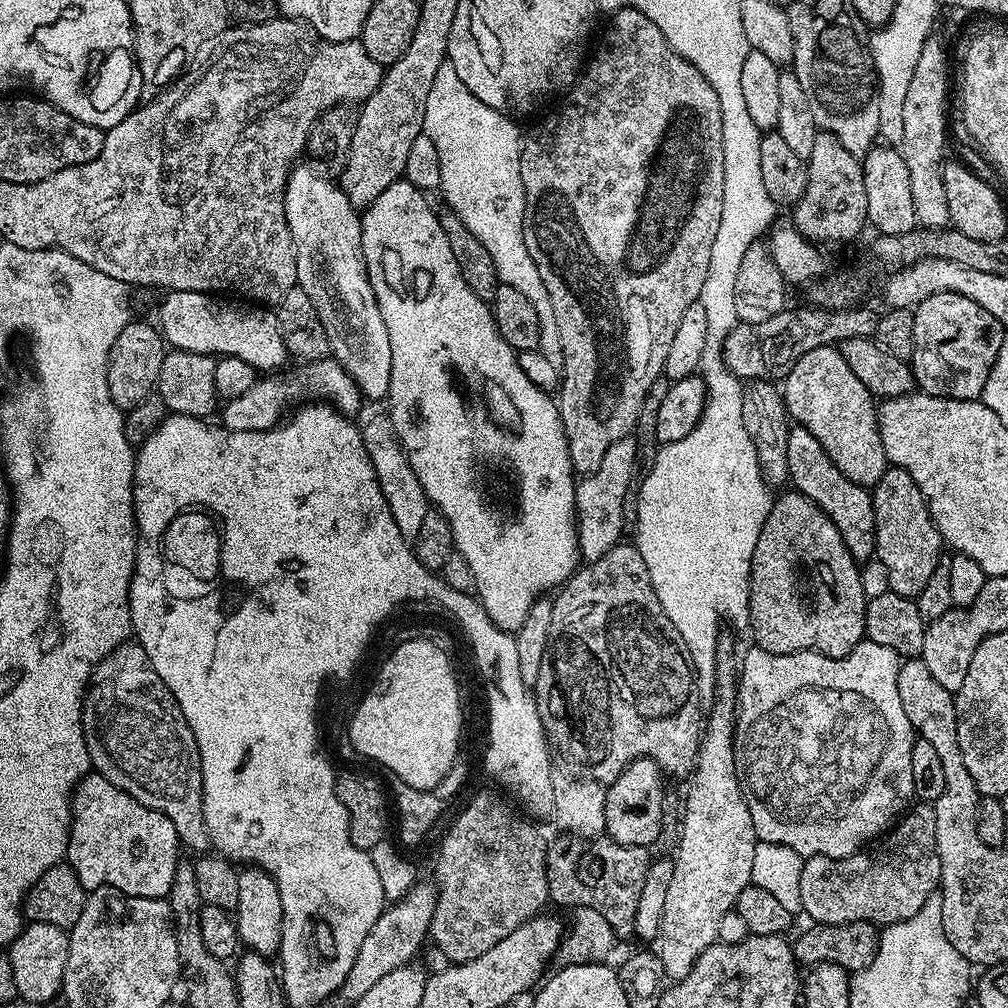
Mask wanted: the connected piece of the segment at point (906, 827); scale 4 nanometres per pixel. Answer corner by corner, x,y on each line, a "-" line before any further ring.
920,802
915,806
909,807
897,819
896,823
879,837
875,842
863,847
859,852
850,854
846,858
826,858
825,856
810,856
807,857
802,866
802,878
800,879
800,903
799,907
804,908
804,912
809,916
809,921
817,924
849,924
850,922
862,922
865,920
867,924
874,924
877,926
887,926
890,924
897,924
903,920
914,918
914,914
918,914
918,910
922,910
922,906
940,887
940,859
938,858
938,846
934,838
934,808
931,803

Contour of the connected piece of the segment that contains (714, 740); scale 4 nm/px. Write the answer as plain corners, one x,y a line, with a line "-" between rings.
728,634
721,635
719,655
716,657
716,694
714,703
707,709
706,719
702,724
702,739
700,742
700,752
696,755
696,767
690,773
688,784
688,801
684,804
684,825
680,828
680,845
676,848
674,853
675,864
673,866
673,878
670,881
670,886
667,887
666,902
662,909
662,918
660,924
660,933
654,941
654,953
660,959
663,968
663,975
671,978
673,981
679,982
688,971
694,966
694,962
700,957
702,953
711,946
717,943
720,932
720,923
727,918
728,912
730,913
735,909
736,899
742,890
752,883
752,871
754,870
754,850
757,846
756,831
754,830
754,822
750,818
750,810
748,803
742,798
742,789
740,787
740,777
736,775
736,763
734,762
734,746
732,739
736,733
736,689
738,687
738,660
737,657
732,657
728,651
732,648
732,640

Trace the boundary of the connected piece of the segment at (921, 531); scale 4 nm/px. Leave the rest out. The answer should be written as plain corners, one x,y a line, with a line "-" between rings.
888,467
871,489
876,523
876,554
888,575
887,587
900,595
914,598
926,586
934,566
942,559
942,541
928,512
928,502
918,490
914,478
901,468

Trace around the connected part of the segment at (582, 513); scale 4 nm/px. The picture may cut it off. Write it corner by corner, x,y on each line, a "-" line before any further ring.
631,435
623,436
598,462
598,470
589,472
576,485
576,547
585,561
602,558
606,550
621,543
624,532
624,503
628,500
628,491
633,491
632,475
636,472
636,444

